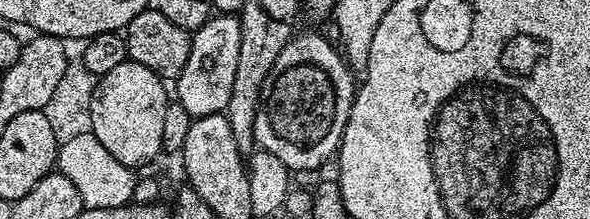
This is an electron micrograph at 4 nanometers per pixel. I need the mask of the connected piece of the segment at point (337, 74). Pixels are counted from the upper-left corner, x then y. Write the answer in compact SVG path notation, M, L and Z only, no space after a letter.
M300 32L290 37L285 50L276 58L268 78L264 78L254 119L255 145L263 152L276 154L276 158L280 158L280 162L284 162L284 166L294 174L310 172L337 153L356 91L356 76L345 55L335 45L334 49L320 33Z

